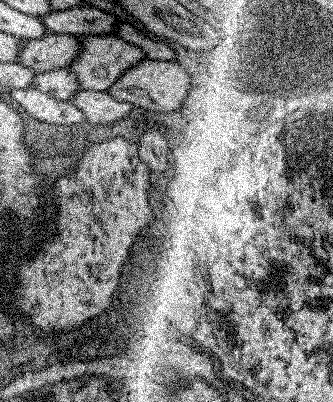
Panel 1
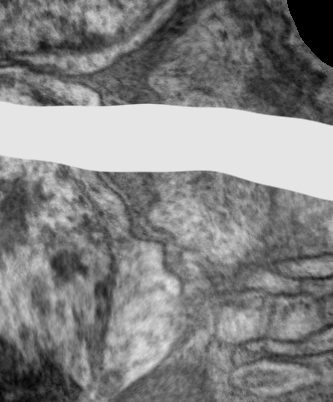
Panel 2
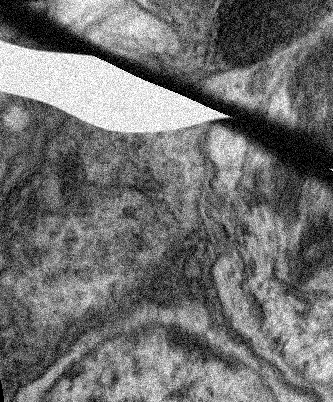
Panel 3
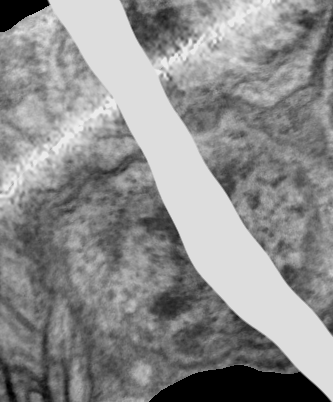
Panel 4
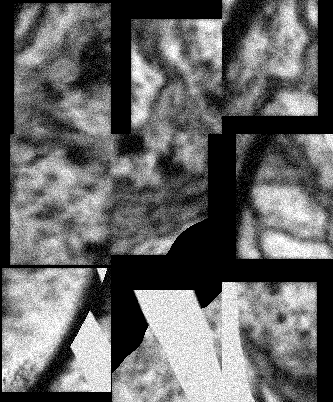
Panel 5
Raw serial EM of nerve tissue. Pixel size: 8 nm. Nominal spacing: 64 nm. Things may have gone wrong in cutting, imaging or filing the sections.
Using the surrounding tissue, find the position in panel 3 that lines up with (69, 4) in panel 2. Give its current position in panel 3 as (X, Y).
(185, 390)

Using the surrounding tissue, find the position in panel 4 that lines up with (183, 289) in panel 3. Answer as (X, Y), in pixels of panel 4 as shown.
(304, 126)

